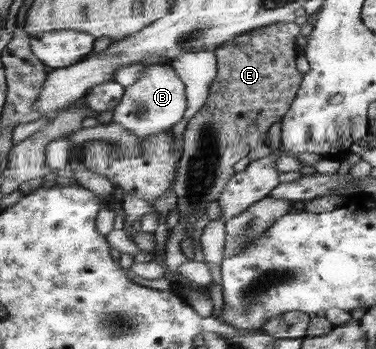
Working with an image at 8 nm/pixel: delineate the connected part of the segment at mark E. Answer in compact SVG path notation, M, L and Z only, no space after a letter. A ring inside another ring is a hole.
M275 23L268 27L261 27L255 31L249 31L225 42L214 52L218 57L219 74L211 85L207 104L201 108L198 115L190 119L184 135L183 158L179 160L177 170L177 182L173 184L173 190L177 194L178 223L185 224L186 239L181 242L181 250L190 260L195 259L193 248L193 228L197 219L207 217L206 207L209 201L217 202L221 193L235 176L235 163L245 159L249 151L256 149L261 144L267 145L269 141L269 129L281 121L287 111L291 109L304 83L304 73L298 68L299 48L297 37L301 33L301 27L297 23Z

